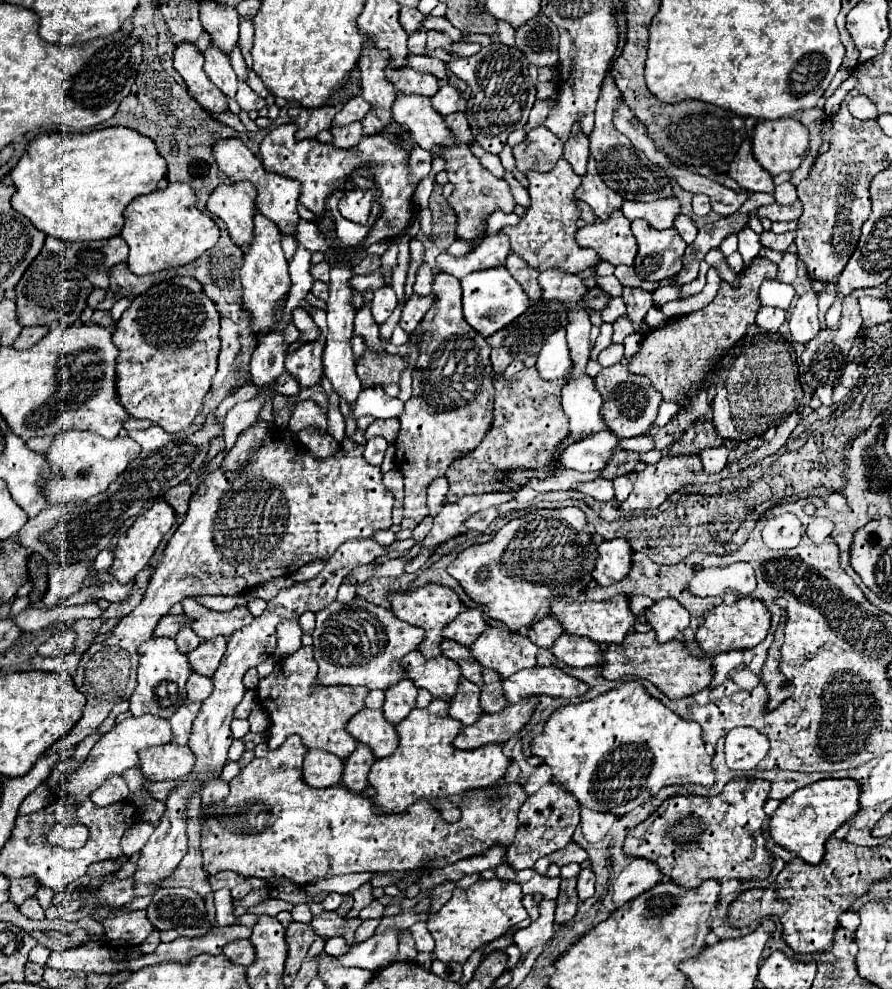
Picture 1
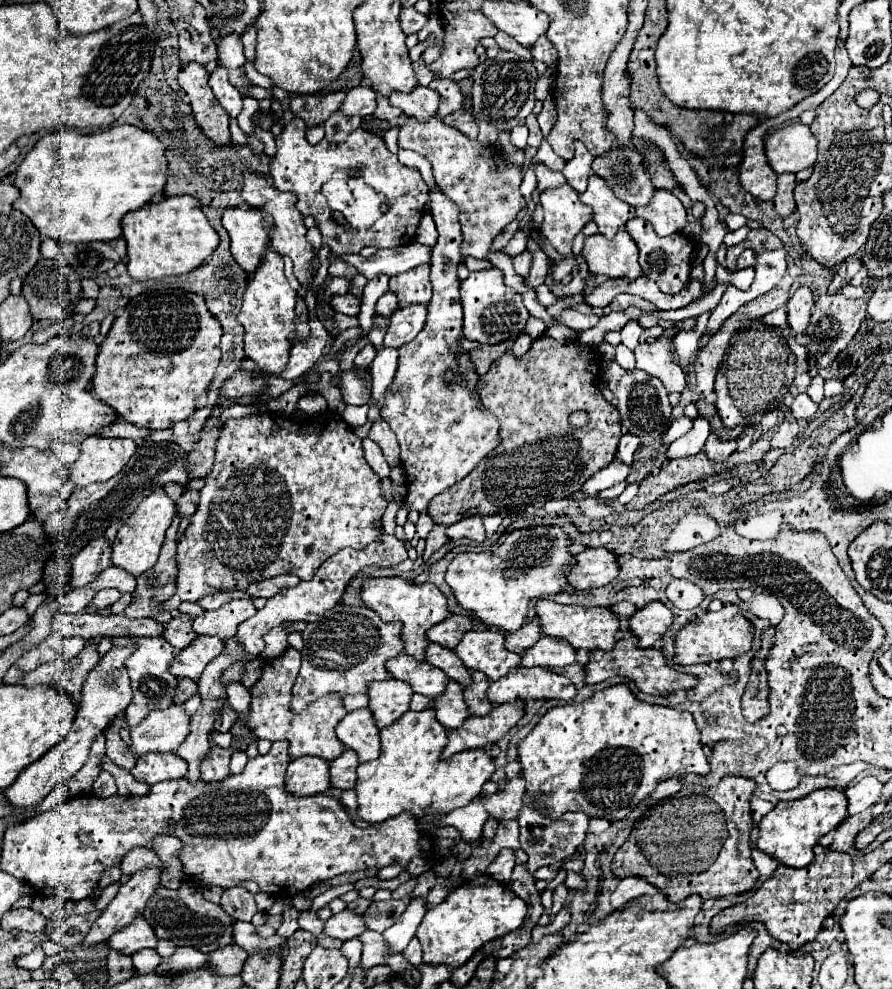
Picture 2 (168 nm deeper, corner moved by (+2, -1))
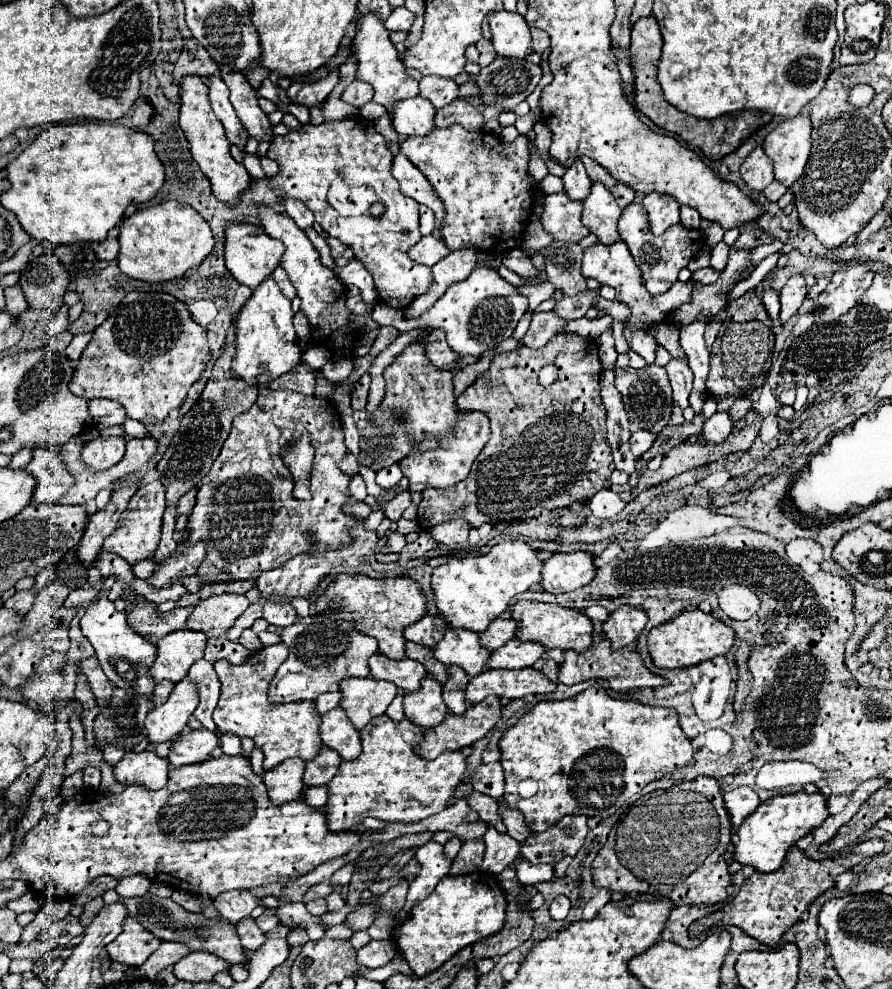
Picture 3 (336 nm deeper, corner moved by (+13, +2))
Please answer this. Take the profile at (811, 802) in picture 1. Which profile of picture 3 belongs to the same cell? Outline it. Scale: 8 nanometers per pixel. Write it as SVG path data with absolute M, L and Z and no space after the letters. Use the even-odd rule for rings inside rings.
M818 791L776 795L768 803L760 803L758 809L752 815L748 815L744 823L738 827L736 831L738 843L734 847L734 861L738 861L740 865L750 865L760 873L778 871L792 843L808 835L812 829L820 827L828 815L830 813L826 809L826 797Z

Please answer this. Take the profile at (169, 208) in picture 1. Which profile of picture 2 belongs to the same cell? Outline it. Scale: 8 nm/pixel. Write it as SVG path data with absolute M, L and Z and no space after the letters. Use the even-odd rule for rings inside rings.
M169 196L157 204L145 204L125 214L123 238L127 242L127 270L133 280L159 280L195 270L219 244L219 234L207 222L201 204L193 196Z

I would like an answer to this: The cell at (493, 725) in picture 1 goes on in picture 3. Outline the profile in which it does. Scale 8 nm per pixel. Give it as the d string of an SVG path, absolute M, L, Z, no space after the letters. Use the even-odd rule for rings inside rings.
M488 695L484 701L480 701L476 705L470 705L464 715L448 713L446 719L440 725L430 727L430 729L424 729L424 739L422 739L422 743L418 743L414 747L414 753L418 753L424 759L436 759L444 751L458 751L458 749L470 747L474 741L482 739L498 723L500 711L502 711L500 699L496 695Z

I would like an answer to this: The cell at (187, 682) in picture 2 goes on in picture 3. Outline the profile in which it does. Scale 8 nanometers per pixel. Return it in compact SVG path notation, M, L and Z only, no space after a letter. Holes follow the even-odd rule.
M158 681L158 683L156 683L156 687L154 687L152 703L154 703L154 705L162 705L162 703L168 699L168 695L170 695L172 687L174 687L174 683L172 683L172 681Z

